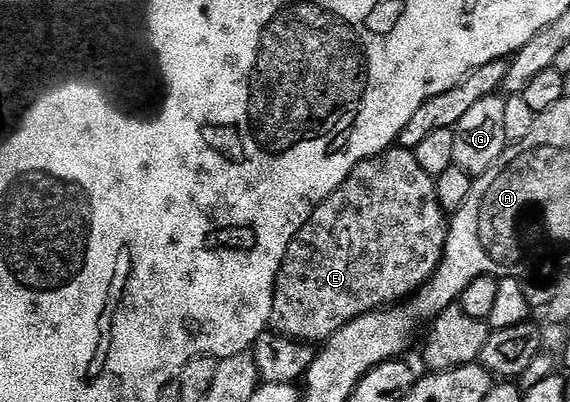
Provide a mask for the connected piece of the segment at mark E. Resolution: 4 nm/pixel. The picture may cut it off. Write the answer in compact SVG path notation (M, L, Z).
M390 147L378 157L367 159L359 163L347 175L347 179L339 188L316 211L311 215L309 222L291 239L287 247L287 255L281 264L281 270L275 283L275 299L273 300L272 328L281 333L284 337L290 337L293 341L303 341L306 343L324 343L329 340L335 331L339 331L347 323L359 319L368 313L375 313L379 309L392 307L404 302L413 296L418 289L422 289L433 277L433 273L441 266L441 259L445 255L445 240L449 230L447 228L447 214L441 208L437 198L437 182L423 167L419 167L419 159L415 159L412 149L402 149L400 147Z

